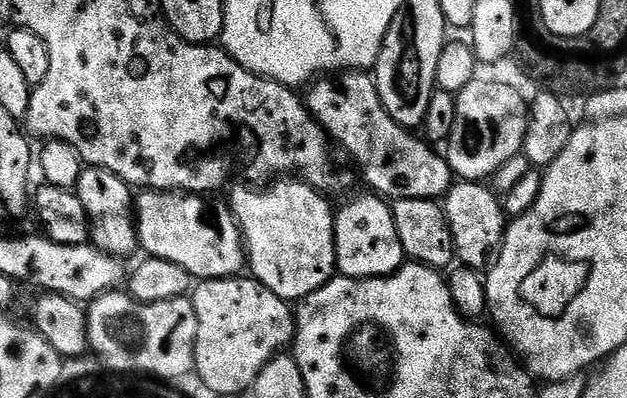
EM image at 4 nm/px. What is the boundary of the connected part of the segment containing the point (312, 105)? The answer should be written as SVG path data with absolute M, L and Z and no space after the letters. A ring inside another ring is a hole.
M344 71L338 75L327 75L316 80L306 90L305 104L309 112L315 116L315 121L326 131L328 138L336 146L339 145L355 160L363 181L368 190L374 191L384 199L404 201L405 199L439 199L446 194L453 184L453 174L446 156L434 153L432 146L426 140L415 138L414 132L398 125L385 111L381 103L381 95L377 95L375 78L367 71Z

